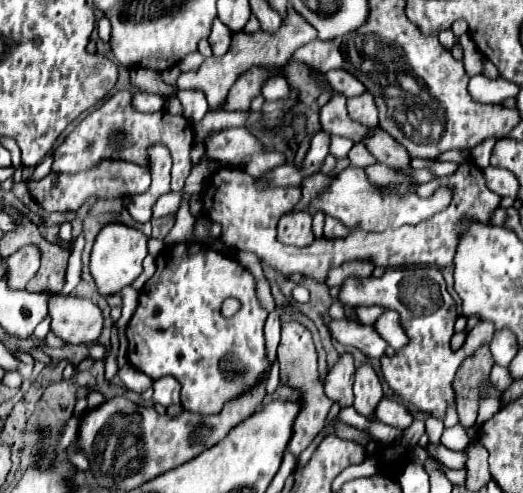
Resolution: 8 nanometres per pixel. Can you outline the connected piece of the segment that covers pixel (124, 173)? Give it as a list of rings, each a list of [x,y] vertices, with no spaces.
[[[102,161],[90,171],[84,171],[82,175],[46,175],[40,181],[28,183],[28,193],[40,203],[42,209],[48,213],[76,213],[88,197],[98,197],[98,199],[110,199],[110,197],[120,197],[126,193],[142,193],[150,187],[150,173],[146,167],[132,165],[132,163],[110,163]]]

